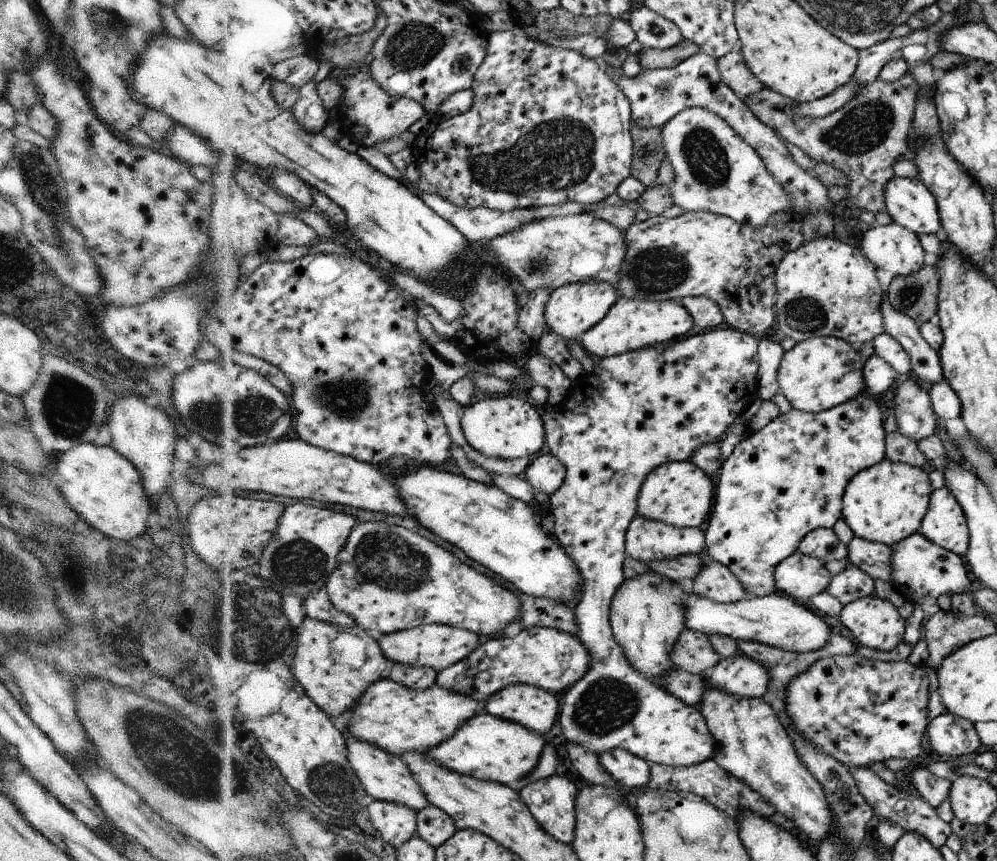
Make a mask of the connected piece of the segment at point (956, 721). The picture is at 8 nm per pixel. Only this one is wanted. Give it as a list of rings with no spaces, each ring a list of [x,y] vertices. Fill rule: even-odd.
[[[950,713],[934,718],[926,733],[930,748],[948,758],[972,754],[981,746],[975,724]]]

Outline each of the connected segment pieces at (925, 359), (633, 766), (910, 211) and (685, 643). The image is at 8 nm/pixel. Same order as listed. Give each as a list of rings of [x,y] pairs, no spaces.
[[[887,294],[882,299],[883,317],[885,318],[885,333],[892,336],[908,354],[911,371],[917,381],[929,387],[944,380],[944,372],[939,358],[939,352],[934,350],[920,334],[919,325],[910,316],[902,314],[890,306]]]
[[[611,748],[597,754],[600,764],[620,786],[635,794],[647,788],[651,764],[623,748]]]
[[[894,176],[886,182],[886,212],[893,223],[916,234],[941,234],[941,216],[932,191],[920,179]]]
[[[688,627],[681,632],[671,652],[674,667],[697,675],[707,675],[721,659],[706,633]]]

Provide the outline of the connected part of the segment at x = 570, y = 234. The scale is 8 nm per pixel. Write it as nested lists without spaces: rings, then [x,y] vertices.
[[[575,214],[574,216],[552,216],[552,218],[534,218],[522,228],[496,236],[484,245],[496,258],[496,266],[510,270],[522,285],[532,292],[538,288],[550,288],[550,292],[566,284],[582,284],[582,282],[606,282],[615,285],[620,280],[622,260],[626,257],[626,241],[624,232],[592,214]]]

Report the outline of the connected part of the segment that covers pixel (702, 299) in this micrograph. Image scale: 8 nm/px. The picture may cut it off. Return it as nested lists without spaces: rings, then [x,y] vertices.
[[[706,296],[686,297],[680,303],[692,314],[697,331],[709,331],[725,322],[721,308]]]

